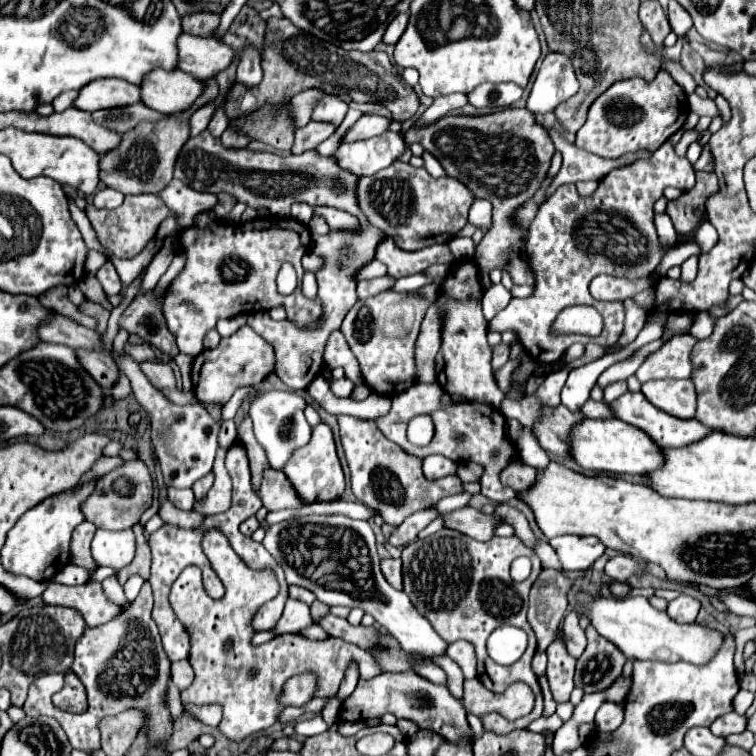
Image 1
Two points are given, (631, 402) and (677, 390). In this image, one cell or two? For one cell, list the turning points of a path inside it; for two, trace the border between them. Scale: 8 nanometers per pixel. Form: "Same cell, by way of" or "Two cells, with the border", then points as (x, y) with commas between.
Two cells, with the border (640, 392), (657, 409), (666, 411), (669, 415), (677, 416), (679, 419), (695, 418)

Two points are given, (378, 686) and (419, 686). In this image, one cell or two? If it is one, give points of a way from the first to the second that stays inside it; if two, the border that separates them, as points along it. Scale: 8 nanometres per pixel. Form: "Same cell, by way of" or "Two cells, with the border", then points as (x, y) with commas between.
Same cell, by way of (398, 686)

